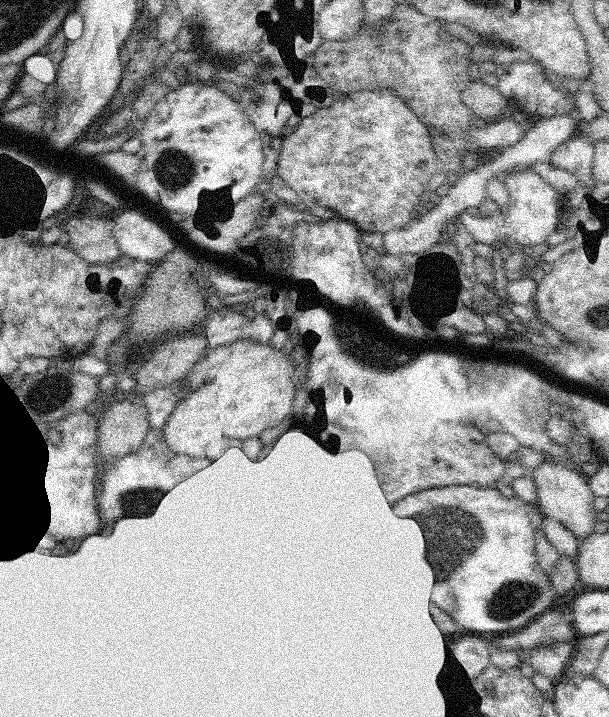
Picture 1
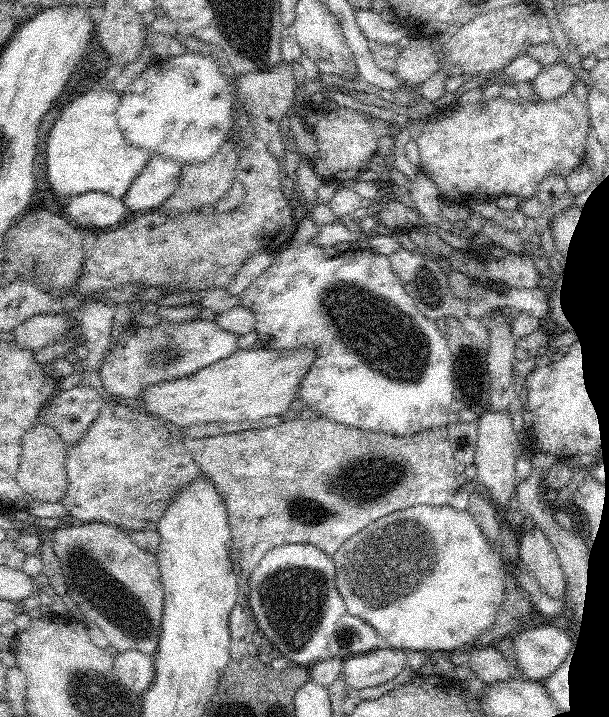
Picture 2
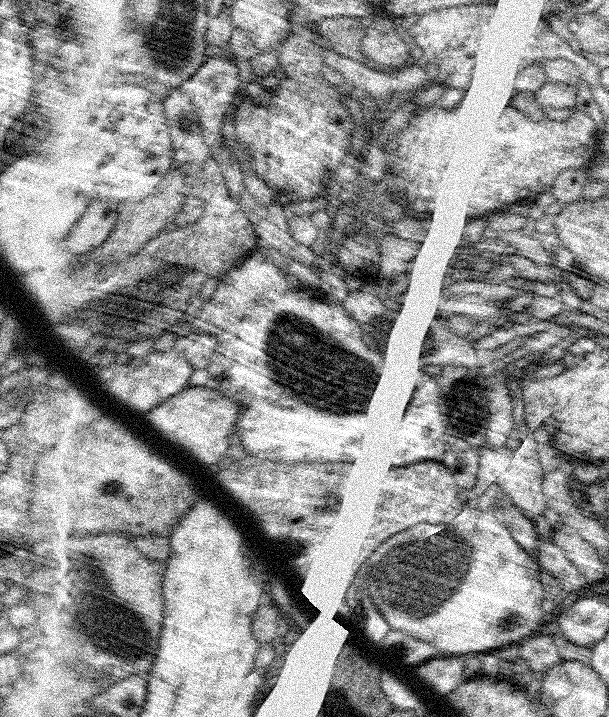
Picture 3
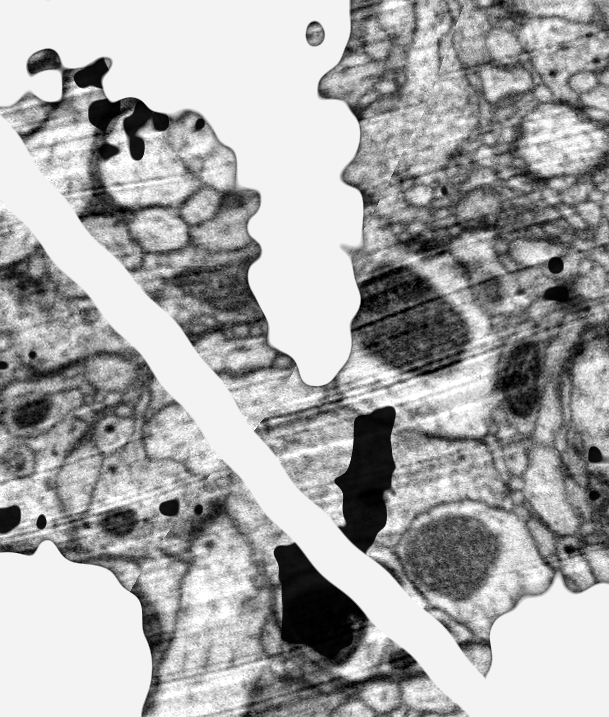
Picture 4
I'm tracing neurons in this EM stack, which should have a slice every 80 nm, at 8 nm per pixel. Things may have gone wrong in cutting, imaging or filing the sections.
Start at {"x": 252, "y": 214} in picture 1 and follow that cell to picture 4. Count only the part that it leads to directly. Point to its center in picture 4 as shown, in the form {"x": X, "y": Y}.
{"x": 240, "y": 221}

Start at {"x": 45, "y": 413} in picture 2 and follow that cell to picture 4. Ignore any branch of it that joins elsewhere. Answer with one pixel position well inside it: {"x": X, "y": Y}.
{"x": 111, "y": 434}

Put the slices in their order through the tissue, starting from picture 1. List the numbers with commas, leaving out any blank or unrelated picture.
1, 4, 3, 2

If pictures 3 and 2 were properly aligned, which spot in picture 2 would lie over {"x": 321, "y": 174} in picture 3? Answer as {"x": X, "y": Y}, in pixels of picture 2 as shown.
{"x": 365, "y": 164}

